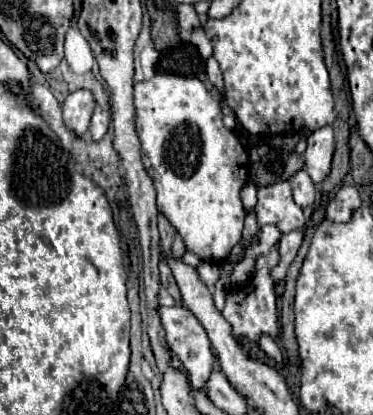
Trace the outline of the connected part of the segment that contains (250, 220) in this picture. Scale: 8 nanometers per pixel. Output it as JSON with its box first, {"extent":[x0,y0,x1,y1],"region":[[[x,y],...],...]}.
{"extent":[243,208,259,248],"region":[[[253,208],[253,210],[249,210],[249,212],[247,212],[247,216],[245,216],[245,230],[243,230],[245,244],[243,244],[243,248],[247,248],[247,246],[249,246],[249,242],[251,242],[251,238],[255,236],[255,232],[257,232],[257,230],[259,230],[259,226],[257,226],[255,208]]]}

